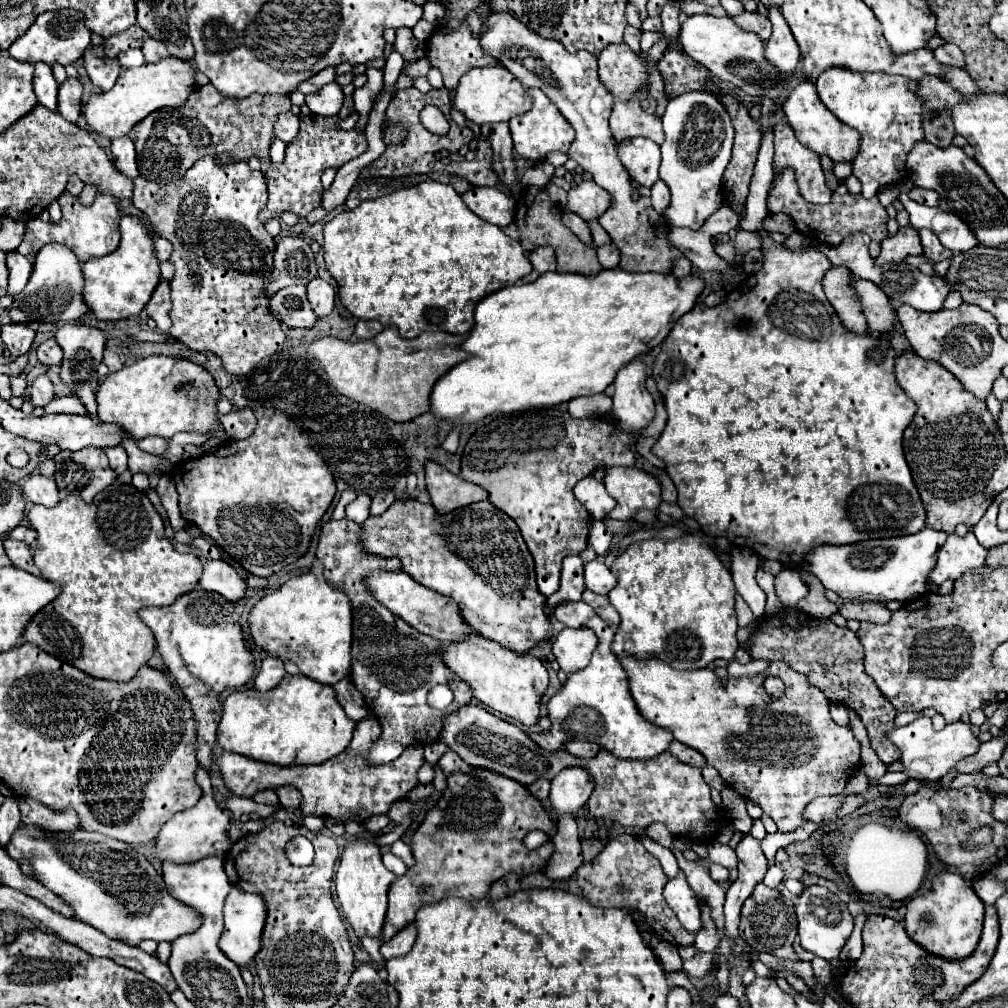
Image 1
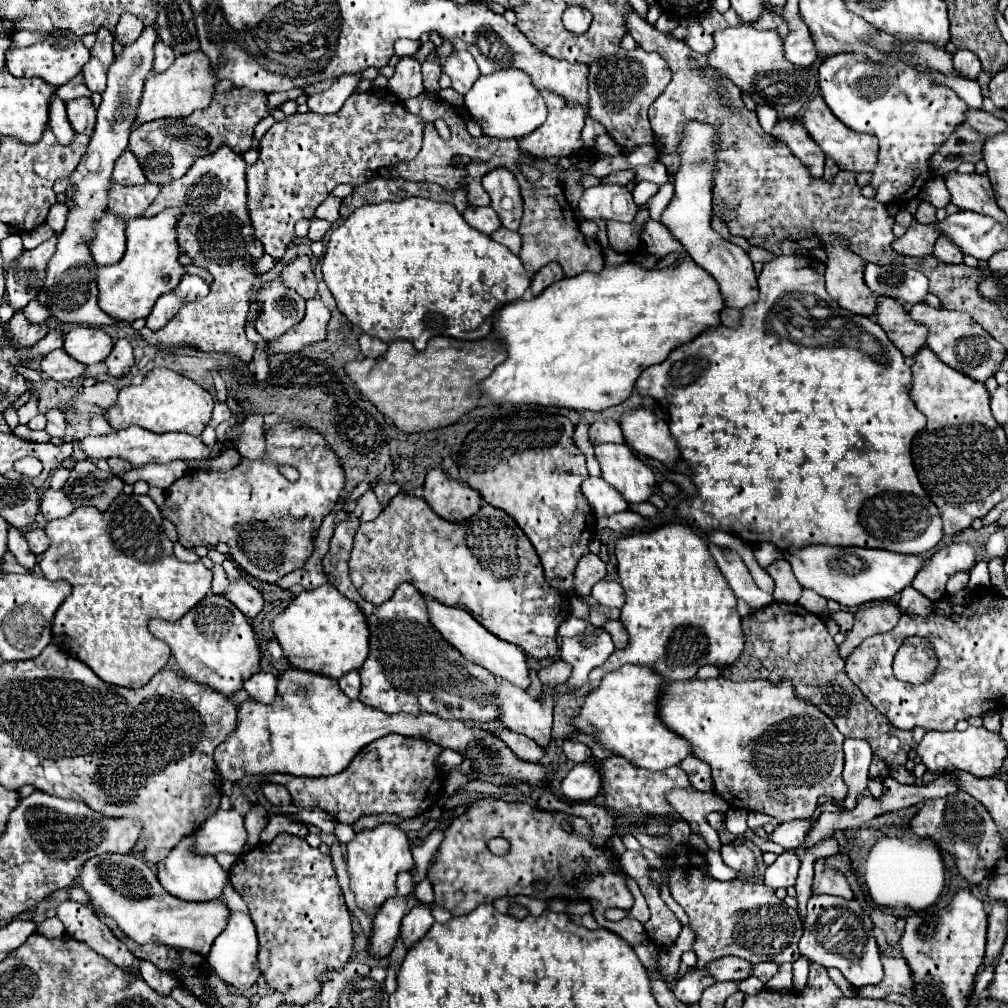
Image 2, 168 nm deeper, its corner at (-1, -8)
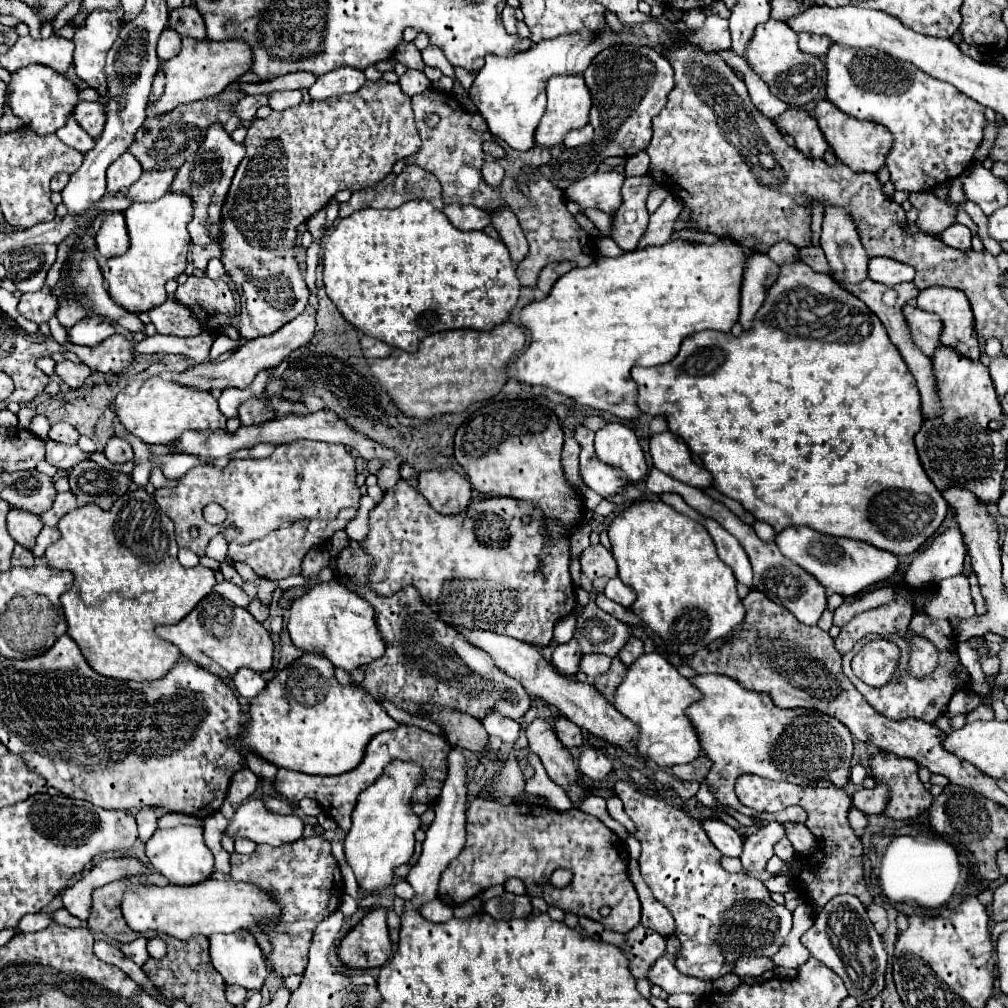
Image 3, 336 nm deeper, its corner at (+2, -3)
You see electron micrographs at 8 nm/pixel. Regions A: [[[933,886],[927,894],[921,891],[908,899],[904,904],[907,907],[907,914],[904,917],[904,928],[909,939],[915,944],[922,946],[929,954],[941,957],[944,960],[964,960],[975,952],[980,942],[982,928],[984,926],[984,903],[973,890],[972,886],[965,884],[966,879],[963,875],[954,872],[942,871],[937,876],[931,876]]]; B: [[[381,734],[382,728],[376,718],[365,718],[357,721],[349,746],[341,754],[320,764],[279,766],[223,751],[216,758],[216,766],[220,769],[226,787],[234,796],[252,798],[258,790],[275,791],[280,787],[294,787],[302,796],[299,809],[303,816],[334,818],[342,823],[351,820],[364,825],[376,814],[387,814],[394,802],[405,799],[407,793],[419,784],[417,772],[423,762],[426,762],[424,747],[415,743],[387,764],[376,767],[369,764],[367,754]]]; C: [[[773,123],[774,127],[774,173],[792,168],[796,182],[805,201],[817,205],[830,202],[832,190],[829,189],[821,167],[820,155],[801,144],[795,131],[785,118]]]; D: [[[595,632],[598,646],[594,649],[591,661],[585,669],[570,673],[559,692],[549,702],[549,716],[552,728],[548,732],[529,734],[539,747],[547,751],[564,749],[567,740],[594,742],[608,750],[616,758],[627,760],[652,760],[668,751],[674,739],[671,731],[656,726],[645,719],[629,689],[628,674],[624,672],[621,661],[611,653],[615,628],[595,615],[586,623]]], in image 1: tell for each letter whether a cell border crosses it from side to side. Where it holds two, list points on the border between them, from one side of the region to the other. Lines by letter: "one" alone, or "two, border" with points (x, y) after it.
A: one
B: one
C: one
D: one

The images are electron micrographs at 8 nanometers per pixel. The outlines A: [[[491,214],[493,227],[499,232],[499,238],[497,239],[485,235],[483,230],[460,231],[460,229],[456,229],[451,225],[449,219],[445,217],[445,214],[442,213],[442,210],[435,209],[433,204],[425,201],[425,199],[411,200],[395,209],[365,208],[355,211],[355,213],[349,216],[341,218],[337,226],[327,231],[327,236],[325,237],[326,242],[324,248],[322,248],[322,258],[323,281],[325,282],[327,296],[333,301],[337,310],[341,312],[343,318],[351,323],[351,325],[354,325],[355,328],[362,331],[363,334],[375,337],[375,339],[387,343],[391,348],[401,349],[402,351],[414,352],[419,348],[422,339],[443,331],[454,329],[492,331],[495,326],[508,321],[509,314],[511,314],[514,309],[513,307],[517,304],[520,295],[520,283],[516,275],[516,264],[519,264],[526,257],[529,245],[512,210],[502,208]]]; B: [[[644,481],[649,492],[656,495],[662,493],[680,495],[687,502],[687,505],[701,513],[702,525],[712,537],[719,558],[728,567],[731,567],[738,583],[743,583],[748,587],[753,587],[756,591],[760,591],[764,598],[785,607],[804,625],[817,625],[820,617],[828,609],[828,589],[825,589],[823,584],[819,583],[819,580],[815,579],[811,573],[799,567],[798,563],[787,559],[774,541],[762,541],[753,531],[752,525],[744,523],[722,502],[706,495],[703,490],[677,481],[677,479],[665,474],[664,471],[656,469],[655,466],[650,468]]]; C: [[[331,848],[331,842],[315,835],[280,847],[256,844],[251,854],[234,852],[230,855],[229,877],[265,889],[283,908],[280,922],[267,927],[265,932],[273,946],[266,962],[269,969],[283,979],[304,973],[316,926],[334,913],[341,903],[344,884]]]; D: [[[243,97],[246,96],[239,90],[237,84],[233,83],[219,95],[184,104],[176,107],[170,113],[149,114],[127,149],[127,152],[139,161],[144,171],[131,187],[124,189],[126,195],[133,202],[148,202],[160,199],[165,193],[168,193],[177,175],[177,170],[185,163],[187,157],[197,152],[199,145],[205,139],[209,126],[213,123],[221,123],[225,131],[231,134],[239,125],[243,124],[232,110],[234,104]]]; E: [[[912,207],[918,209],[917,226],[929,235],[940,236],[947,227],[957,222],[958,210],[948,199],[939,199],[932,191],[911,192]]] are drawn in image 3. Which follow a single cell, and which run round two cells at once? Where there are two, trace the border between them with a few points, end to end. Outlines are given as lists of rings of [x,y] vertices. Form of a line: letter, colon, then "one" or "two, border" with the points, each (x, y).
A: two, border (499, 237), (506, 247), (510, 259), (515, 264)
B: two, border (702, 516), (713, 518), (742, 547), (751, 565), (753, 586)
C: one
D: two, border (177, 169), (160, 169), (144, 170)
E: one

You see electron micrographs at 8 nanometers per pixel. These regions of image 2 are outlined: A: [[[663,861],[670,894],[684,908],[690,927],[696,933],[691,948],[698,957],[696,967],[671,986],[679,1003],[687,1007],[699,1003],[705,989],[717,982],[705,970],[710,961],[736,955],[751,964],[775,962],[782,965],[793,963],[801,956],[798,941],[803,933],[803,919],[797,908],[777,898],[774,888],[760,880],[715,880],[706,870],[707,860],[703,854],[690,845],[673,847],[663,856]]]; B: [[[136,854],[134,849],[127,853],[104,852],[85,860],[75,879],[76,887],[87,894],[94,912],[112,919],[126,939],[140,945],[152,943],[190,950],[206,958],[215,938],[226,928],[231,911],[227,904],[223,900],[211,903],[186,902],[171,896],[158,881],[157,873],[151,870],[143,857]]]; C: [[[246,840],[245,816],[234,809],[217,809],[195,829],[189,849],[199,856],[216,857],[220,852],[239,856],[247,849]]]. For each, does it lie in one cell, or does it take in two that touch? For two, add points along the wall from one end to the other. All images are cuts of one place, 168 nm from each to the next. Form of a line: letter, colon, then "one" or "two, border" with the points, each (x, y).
A: one
B: one
C: one

